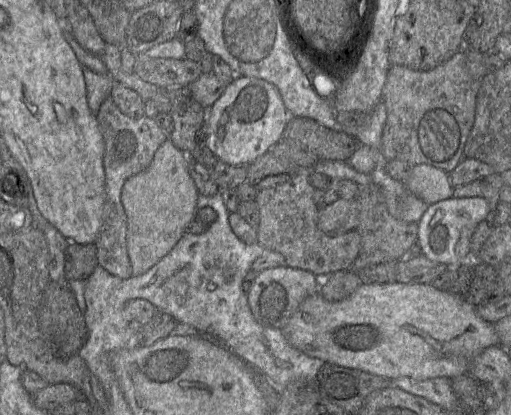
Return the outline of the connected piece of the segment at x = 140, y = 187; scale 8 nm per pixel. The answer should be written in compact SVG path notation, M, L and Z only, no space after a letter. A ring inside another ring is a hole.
M170 139L157 149L151 164L144 171L124 184L121 199L128 219L127 246L134 276L146 273L174 248L194 217L199 195L189 173L187 154L179 150Z

